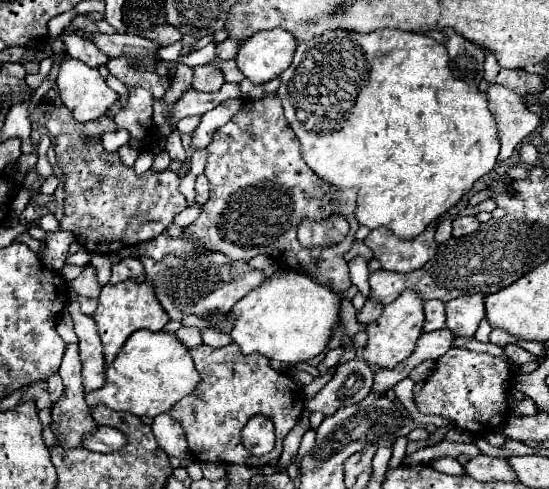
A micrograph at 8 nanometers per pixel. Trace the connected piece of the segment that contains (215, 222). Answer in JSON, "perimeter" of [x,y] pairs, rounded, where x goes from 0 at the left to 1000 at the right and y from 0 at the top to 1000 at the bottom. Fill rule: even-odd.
{"perimeter":[[[506,194],[444,207],[437,227],[393,268],[379,301],[372,358],[383,370],[379,423],[368,423],[364,444],[332,468],[332,481],[350,493],[353,505],[408,517],[423,534],[455,534],[466,521],[488,521],[510,538],[510,546],[554,558],[612,599],[638,591],[634,542],[623,521],[641,505],[645,476],[656,464],[645,444],[648,391],[634,387],[616,395],[627,415],[619,431],[608,423],[612,411],[597,411],[605,387],[594,374],[583,374],[568,346],[546,325],[546,292],[517,243]],[[601,440],[634,448],[638,472],[630,489],[612,505],[594,509],[550,505],[539,489],[546,452],[587,452]]]}

